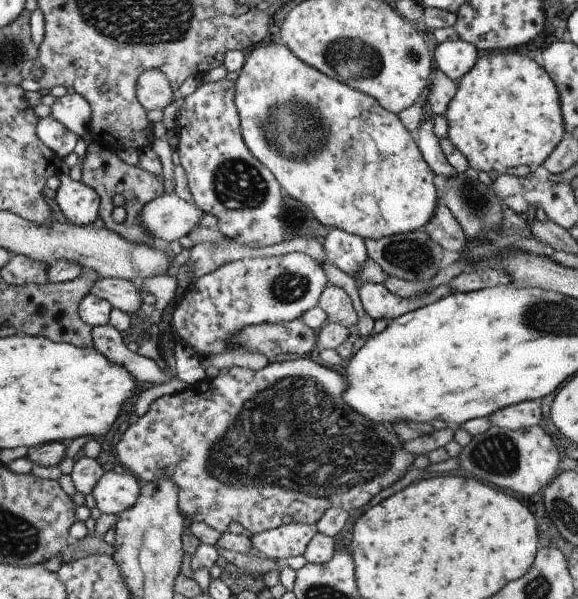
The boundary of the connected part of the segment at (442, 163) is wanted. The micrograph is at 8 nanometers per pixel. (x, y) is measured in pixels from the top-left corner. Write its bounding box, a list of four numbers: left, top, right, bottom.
[417,117,457,179]

